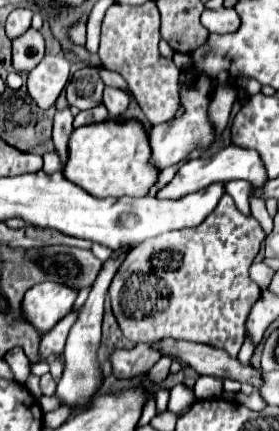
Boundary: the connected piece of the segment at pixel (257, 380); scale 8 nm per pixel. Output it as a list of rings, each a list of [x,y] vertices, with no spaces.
[[[159,341],[151,347],[157,351],[163,349],[165,353],[185,361],[199,375],[213,375],[221,379],[233,379],[239,383],[251,383],[255,389],[261,389],[263,385],[259,369],[239,363],[239,359],[229,357],[223,349],[215,349],[211,345],[193,341]]]

